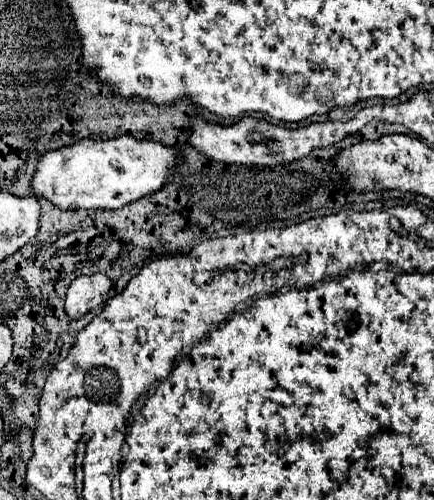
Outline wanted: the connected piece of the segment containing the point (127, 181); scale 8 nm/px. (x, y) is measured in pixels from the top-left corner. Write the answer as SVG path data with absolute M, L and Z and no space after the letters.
M115 137L115 139L81 139L73 145L47 151L37 163L35 175L31 179L31 189L37 199L45 199L55 207L67 209L121 209L165 185L169 181L171 169L177 163L177 151L155 141L139 141L135 137Z

